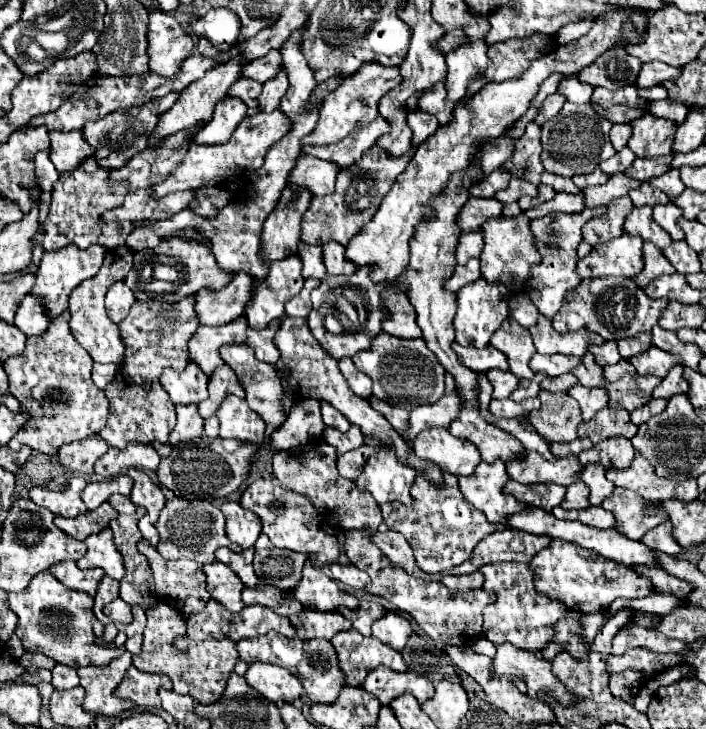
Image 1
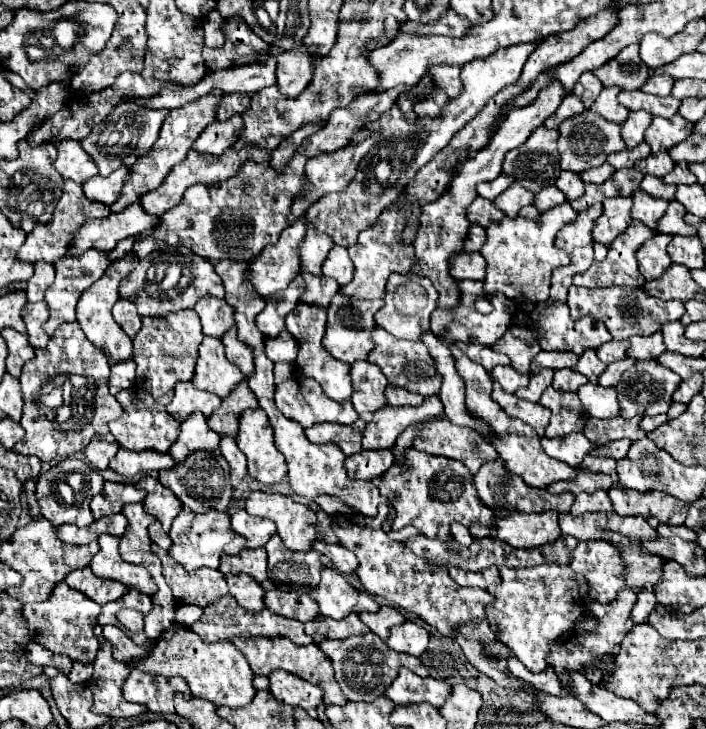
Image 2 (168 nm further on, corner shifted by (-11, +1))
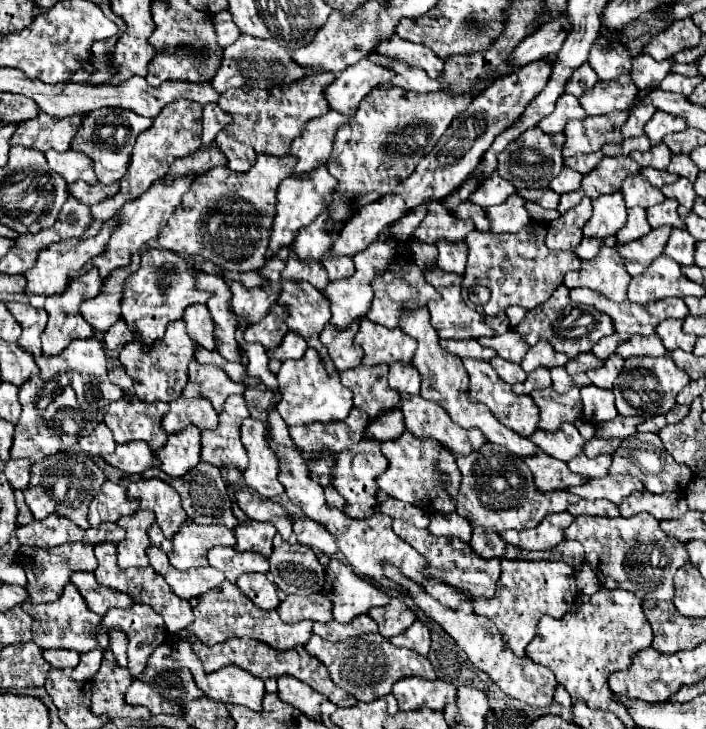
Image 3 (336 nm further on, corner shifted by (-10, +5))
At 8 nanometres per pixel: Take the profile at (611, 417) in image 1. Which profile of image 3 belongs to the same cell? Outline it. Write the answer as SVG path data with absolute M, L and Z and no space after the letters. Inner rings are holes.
M618 415L614 421L606 421L606 425L596 425L596 437L602 439L626 439L636 433L638 419L636 417L622 417Z

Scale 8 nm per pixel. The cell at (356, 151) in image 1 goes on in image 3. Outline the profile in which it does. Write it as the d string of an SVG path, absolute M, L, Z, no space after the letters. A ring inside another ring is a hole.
M326 167L314 169L314 173L310 173L310 177L306 177L306 179L288 177L286 181L282 181L282 185L278 187L278 193L276 193L276 215L274 215L274 223L272 223L272 235L270 235L266 259L276 257L276 253L282 247L290 247L294 237L298 235L298 231L306 225L310 225L320 213L324 213L328 209L328 205L332 203L336 185L338 183L334 181L334 177L328 173Z

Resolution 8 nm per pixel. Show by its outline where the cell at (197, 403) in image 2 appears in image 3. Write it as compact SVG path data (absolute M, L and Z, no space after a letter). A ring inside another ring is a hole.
M178 397L170 403L170 411L162 419L162 429L172 435L184 431L188 425L204 429L216 429L218 415L214 409L210 409L208 401L186 401L184 397Z

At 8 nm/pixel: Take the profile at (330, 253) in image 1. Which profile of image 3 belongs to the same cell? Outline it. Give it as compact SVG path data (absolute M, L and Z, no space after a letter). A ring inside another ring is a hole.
M338 257L338 261L322 261L324 269L328 271L330 281L336 279L346 279L354 275L354 263L350 257Z

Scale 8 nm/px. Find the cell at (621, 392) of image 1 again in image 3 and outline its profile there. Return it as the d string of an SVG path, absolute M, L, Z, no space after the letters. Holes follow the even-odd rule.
M670 355L662 357L628 357L624 363L622 373L618 375L618 381L614 383L614 395L616 395L616 409L620 415L638 415L638 417L658 417L666 415L674 403L680 389L684 389L690 383L690 377L682 373L672 361Z

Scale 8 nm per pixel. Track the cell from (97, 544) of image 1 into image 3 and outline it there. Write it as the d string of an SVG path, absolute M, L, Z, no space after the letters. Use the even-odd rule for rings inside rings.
M110 543L96 545L94 547L94 553L96 553L96 559L98 559L98 569L94 571L96 581L100 585L106 585L106 587L112 587L116 591L126 593L130 599L134 599L134 603L150 605L156 613L160 613L164 617L166 627L168 627L170 633L176 633L180 629L186 629L194 621L190 603L186 599L174 597L174 593L170 593L170 587L166 585L166 581L162 581L162 577L158 577L158 573L154 573L154 569L150 569L150 567L118 569L118 565L116 565L116 545L110 545Z

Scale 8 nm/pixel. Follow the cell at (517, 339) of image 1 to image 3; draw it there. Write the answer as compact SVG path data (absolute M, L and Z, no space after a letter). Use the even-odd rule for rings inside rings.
M508 331L498 337L480 337L478 343L484 347L492 347L502 359L512 363L520 363L528 351L528 343L514 331Z

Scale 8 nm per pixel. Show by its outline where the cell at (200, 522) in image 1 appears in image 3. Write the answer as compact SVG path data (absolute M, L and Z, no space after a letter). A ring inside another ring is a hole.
M186 521L180 533L172 539L174 551L168 555L170 563L178 569L190 567L204 567L208 565L206 553L220 545L220 547L234 547L234 533L222 525L194 525Z

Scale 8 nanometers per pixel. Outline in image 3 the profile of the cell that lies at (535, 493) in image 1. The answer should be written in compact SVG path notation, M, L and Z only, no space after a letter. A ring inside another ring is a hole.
M484 447L474 449L474 453L456 459L456 465L462 473L462 485L458 493L456 511L470 521L472 527L494 529L502 533L506 529L530 529L536 527L546 515L562 513L568 509L568 493L566 491L550 491L542 493L536 489L532 481L530 469L518 459L500 459L498 465L490 471L490 455L512 455L500 447Z

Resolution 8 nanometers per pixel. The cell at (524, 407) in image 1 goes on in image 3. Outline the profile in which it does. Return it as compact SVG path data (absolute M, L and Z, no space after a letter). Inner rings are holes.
M464 357L462 365L470 377L470 385L468 385L468 399L472 403L484 403L490 413L506 427L510 427L514 433L522 435L522 437L530 437L530 433L534 433L534 429L538 427L538 407L534 405L530 395L516 395L508 383L504 383L500 379L500 375L494 371L494 367L488 361L478 361L478 359L470 359Z

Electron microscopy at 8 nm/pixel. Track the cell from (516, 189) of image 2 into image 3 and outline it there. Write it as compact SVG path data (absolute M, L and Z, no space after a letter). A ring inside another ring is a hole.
M514 193L510 201L504 201L502 205L486 209L486 219L490 221L492 233L518 233L522 227L530 223L530 215L524 209L524 199Z

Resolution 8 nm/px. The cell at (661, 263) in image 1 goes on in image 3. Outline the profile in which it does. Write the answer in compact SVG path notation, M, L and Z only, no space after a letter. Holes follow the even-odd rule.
M658 227L636 241L630 241L630 243L616 247L616 251L622 255L622 259L626 263L626 271L632 277L644 273L646 267L650 265L650 261L654 261L656 257L662 255L664 245L670 237L670 231L672 231L670 227Z

